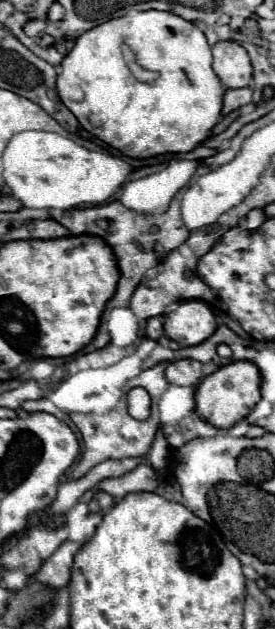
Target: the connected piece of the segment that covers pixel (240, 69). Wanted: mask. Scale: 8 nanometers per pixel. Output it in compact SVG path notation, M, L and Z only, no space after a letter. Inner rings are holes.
M223 40L213 46L213 70L227 88L243 88L251 84L249 54L233 40Z

